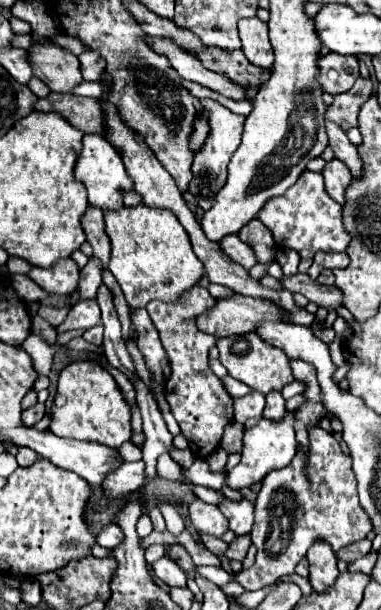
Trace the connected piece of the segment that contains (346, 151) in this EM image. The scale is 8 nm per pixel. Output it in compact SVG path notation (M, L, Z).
M327 122L327 134L329 134L329 146L335 152L335 158L341 160L343 164L347 164L353 178L361 178L363 164L361 164L361 158L357 154L357 148L349 142L347 134L333 122Z

